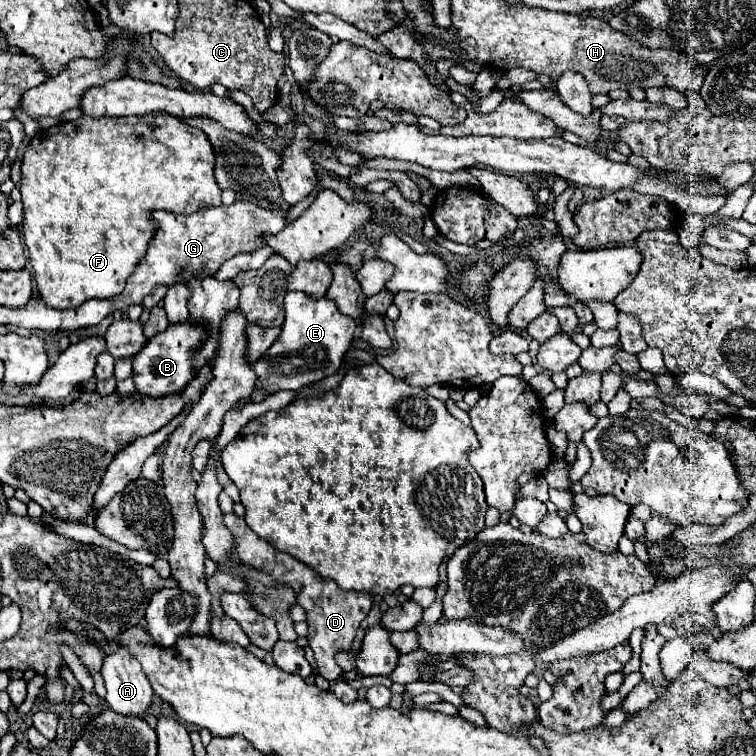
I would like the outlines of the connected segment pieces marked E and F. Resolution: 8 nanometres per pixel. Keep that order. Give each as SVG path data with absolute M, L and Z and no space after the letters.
M287 293L281 335L267 349L267 353L255 361L255 365L251 365L257 375L255 389L269 397L277 391L297 391L337 373L345 353L353 343L355 327L357 323L351 321L351 317L343 317L343 313L335 311L335 305L331 305L327 297L311 301L311 297L305 293Z
M151 113L151 115L143 115L143 117L101 117L101 119L91 119L91 117L79 117L75 121L69 123L61 123L49 129L39 131L21 161L21 203L23 203L23 211L25 211L25 221L23 221L23 239L25 245L29 249L29 261L33 265L35 271L35 281L37 281L37 289L43 297L43 301L49 307L55 309L71 309L71 307L79 307L89 299L97 299L97 297L115 297L117 293L123 291L127 277L135 271L139 259L145 255L147 245L151 241L151 237L155 235L155 229L151 229L151 213L159 211L159 209L169 209L169 211L177 211L177 213L195 213L201 209L211 207L219 207L223 205L221 201L221 189L213 177L213 165L215 165L215 153L211 149L211 143L207 141L207 135L201 129L193 129L187 123L183 123L181 119L167 115L167 113Z

